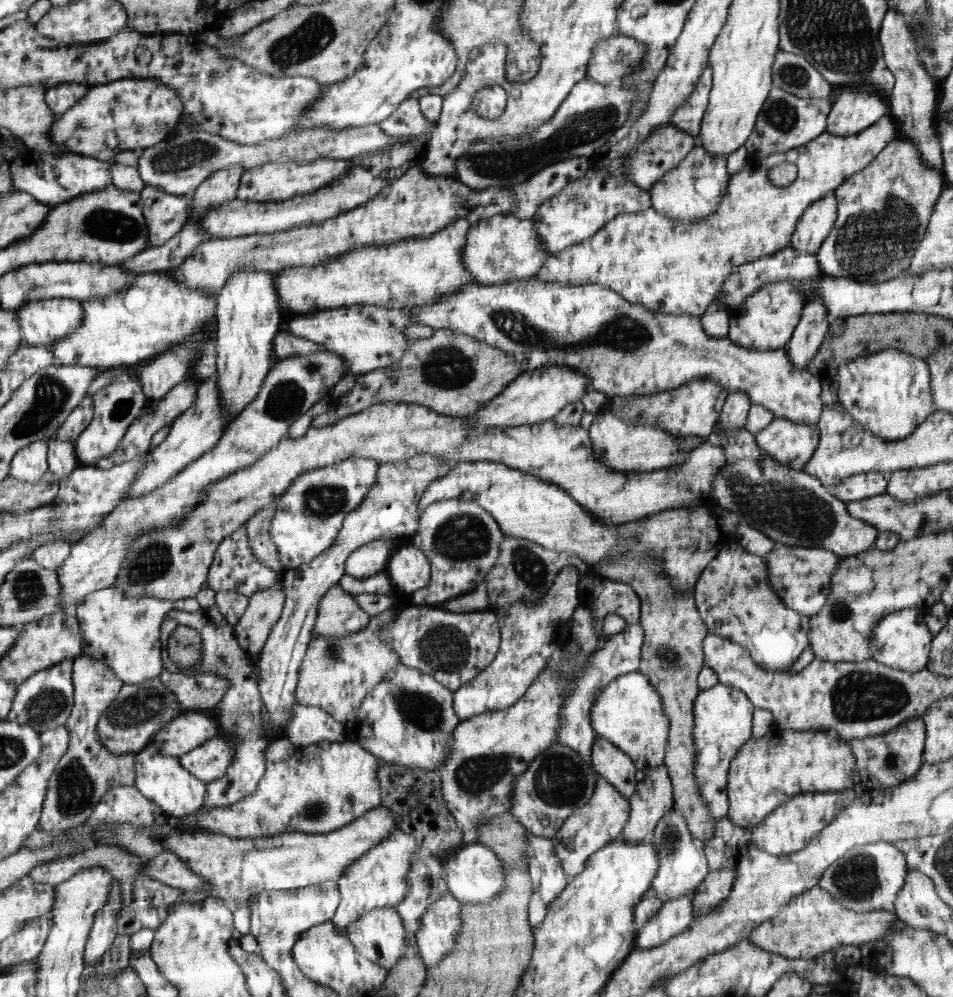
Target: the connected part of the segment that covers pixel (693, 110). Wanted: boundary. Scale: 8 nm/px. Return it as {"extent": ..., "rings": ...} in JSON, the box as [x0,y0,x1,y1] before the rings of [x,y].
{"extent":[671,66,712,139],"rings":[[[710,66],[706,67],[706,70],[700,74],[698,84],[696,84],[694,92],[690,94],[687,104],[680,106],[676,112],[672,112],[674,116],[672,116],[671,122],[676,128],[680,128],[682,132],[688,132],[688,136],[694,136],[696,139],[700,134],[702,118],[704,118],[709,104],[712,74]]]}

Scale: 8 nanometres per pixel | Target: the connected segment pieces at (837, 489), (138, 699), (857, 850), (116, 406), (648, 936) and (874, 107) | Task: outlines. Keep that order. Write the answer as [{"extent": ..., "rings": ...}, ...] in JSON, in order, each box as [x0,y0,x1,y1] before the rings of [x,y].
[{"extent":[831,471,888,502],"rings":[[[870,471],[849,476],[831,488],[832,493],[841,501],[852,502],[886,493],[888,475],[883,472]]]},{"extent":[99,676,185,756],"rings":[[[161,676],[154,680],[144,680],[140,684],[123,685],[118,698],[108,707],[108,710],[104,711],[103,718],[100,718],[99,738],[116,756],[135,754],[144,749],[164,725],[182,712],[185,711],[178,706],[176,694],[166,690]]]},{"extent":[818,841,909,913],"rings":[[[879,841],[855,847],[842,859],[836,860],[824,870],[818,885],[846,909],[859,913],[880,911],[893,908],[909,871],[905,855],[892,843]]]},{"extent":[74,378,146,466],"rings":[[[132,378],[132,382],[118,380],[92,395],[92,399],[95,400],[94,418],[74,443],[81,465],[96,466],[100,459],[112,455],[122,443],[128,427],[139,418],[146,404],[146,394],[142,394],[140,384],[137,378]]]},{"extent":[636,895,696,950],"rings":[[[692,895],[663,902],[660,910],[640,930],[636,946],[643,950],[653,949],[687,931],[696,921],[694,908]]]},{"extent":[825,86,889,136],"rings":[[[856,86],[840,87],[836,98],[825,130],[832,136],[852,136],[862,132],[889,112],[888,102],[876,90]]]}]

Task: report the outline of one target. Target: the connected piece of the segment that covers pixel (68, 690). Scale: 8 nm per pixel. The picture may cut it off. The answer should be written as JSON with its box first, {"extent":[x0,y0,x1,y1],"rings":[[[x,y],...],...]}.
{"extent":[8,659,74,733],"rings":[[[66,659],[46,671],[37,672],[19,687],[12,703],[12,712],[8,715],[8,721],[28,725],[39,733],[62,727],[70,718],[71,711],[74,710],[74,702],[74,660]]]}

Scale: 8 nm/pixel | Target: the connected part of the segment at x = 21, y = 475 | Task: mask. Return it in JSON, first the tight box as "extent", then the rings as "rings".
{"extent":[10,441,50,482],"rings":[[[46,441],[28,444],[11,460],[10,476],[24,482],[38,482],[50,470]]]}

